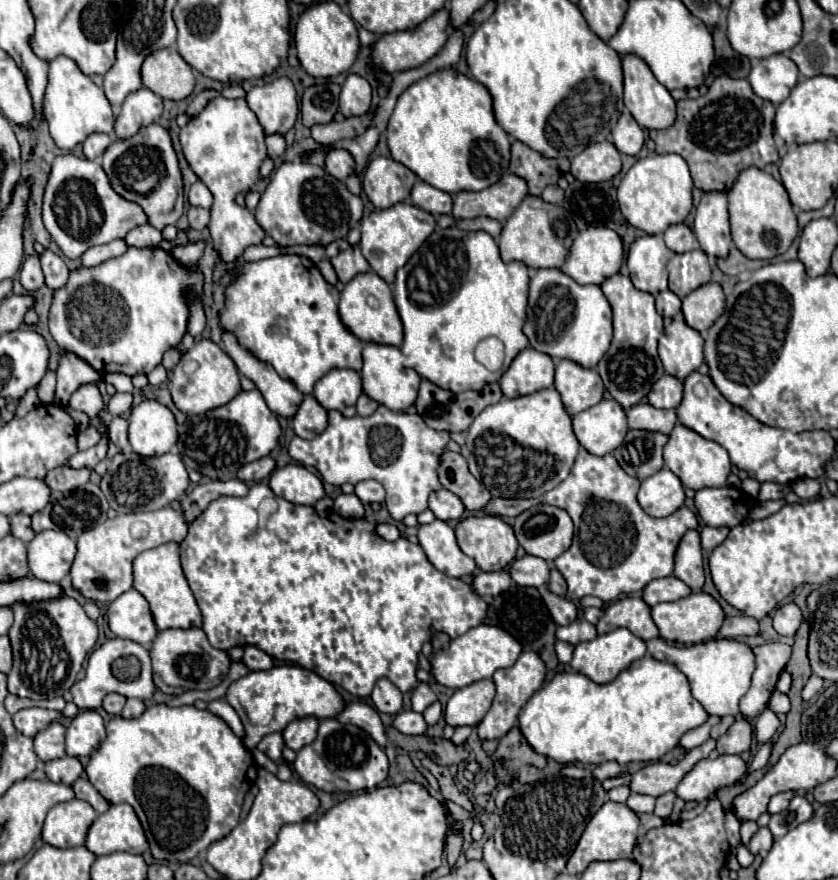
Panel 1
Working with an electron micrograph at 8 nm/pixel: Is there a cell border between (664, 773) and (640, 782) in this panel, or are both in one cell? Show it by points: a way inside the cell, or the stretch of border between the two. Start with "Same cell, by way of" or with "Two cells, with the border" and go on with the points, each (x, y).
Same cell, by way of (653, 778)

